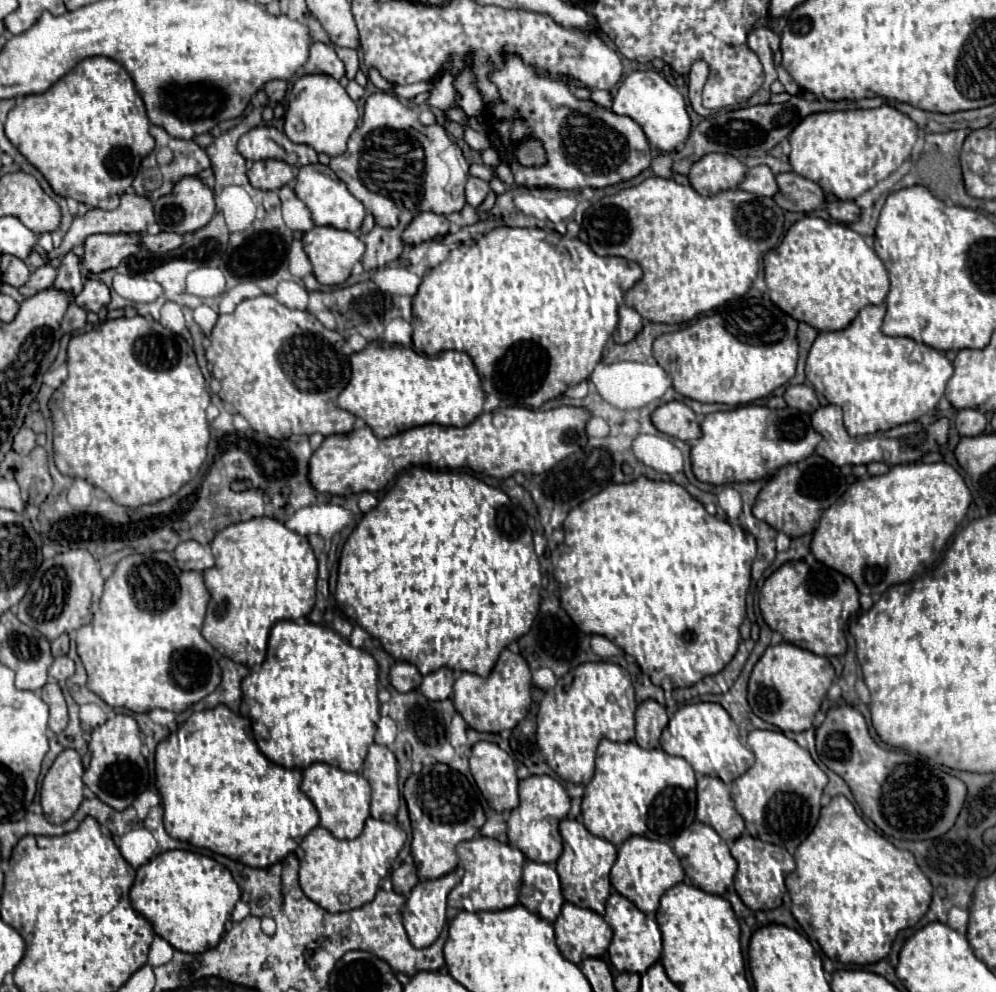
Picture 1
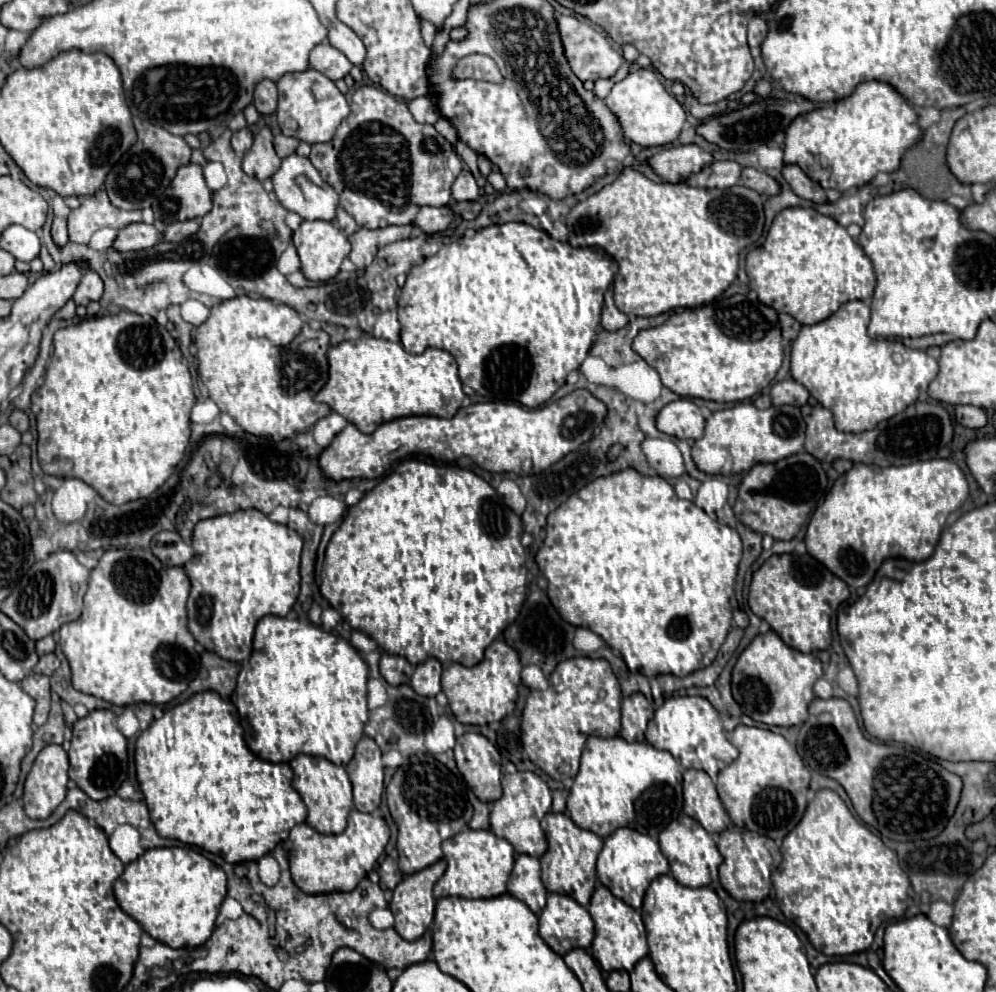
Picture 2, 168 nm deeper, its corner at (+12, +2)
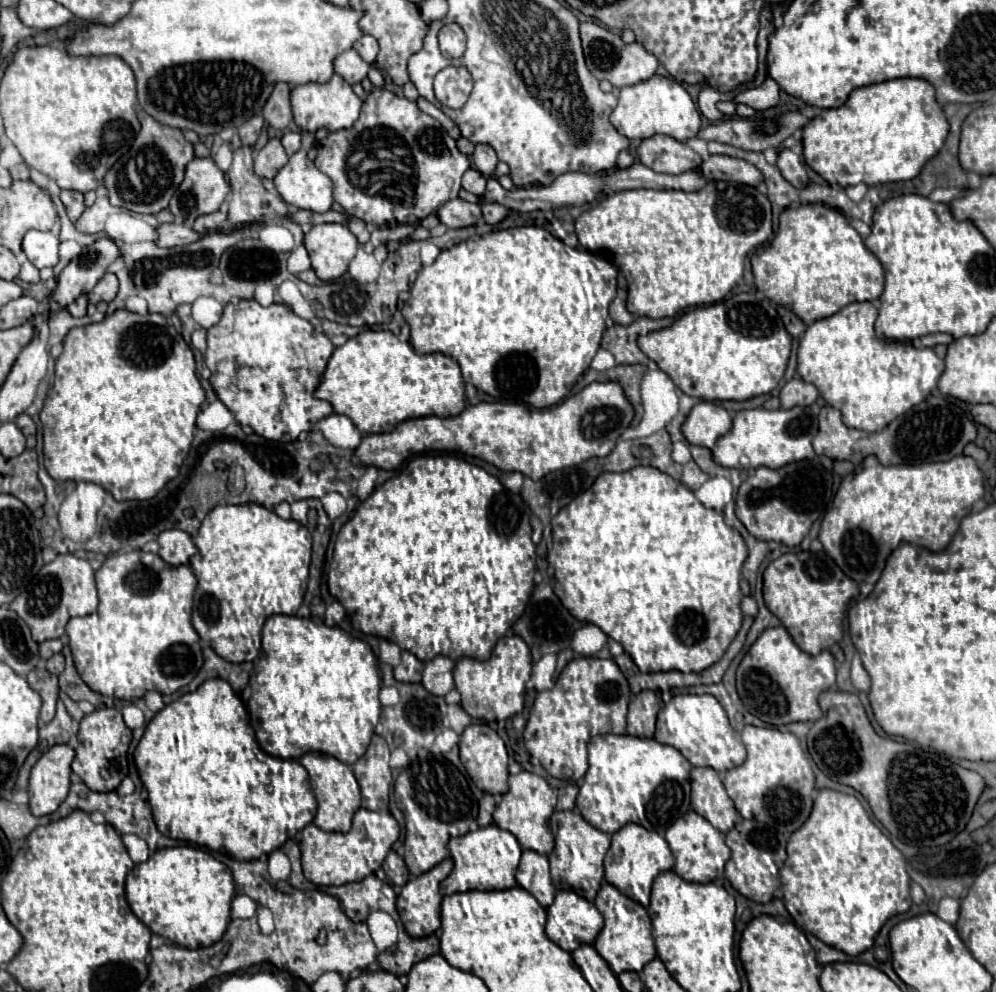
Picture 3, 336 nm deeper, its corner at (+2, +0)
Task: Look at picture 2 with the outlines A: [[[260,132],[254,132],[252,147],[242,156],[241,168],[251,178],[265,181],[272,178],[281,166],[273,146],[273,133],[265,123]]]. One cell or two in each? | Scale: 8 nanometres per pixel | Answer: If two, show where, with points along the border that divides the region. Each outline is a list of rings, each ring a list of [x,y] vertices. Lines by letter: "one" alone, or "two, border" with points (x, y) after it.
A: one

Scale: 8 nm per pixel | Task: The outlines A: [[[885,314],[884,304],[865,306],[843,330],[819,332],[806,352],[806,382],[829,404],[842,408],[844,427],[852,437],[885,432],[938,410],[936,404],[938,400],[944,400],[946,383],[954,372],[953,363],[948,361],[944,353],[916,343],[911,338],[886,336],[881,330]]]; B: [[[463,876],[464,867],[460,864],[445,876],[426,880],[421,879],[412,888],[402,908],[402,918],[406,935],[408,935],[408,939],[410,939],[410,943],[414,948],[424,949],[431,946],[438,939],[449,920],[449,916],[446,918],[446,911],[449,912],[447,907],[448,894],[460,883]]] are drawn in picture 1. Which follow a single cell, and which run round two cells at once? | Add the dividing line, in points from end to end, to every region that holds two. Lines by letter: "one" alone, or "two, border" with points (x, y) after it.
A: one
B: one

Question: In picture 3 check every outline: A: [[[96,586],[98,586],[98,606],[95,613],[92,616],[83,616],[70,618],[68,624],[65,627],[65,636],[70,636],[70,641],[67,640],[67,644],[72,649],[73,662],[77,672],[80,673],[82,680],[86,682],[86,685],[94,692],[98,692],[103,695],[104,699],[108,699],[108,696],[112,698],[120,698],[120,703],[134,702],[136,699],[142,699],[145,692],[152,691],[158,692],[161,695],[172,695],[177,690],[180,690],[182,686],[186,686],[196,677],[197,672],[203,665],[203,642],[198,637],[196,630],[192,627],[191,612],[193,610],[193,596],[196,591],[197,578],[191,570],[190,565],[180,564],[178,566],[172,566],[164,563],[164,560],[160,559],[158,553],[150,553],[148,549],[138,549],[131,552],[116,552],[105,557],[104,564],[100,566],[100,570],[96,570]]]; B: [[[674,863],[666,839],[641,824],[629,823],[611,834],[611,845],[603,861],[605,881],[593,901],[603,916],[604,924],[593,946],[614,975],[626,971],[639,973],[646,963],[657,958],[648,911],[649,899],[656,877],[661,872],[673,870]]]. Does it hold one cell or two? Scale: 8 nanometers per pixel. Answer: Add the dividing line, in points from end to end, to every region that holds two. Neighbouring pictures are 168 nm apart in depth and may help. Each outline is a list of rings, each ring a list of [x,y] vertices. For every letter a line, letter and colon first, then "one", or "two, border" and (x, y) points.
A: one
B: two, border (605, 881), (611, 883), (620, 892), (638, 901), (647, 910)

